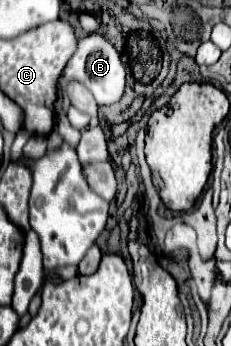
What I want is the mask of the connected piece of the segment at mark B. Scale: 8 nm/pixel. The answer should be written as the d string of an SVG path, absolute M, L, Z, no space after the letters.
M91 33L79 41L79 47L77 47L75 55L71 57L71 61L67 63L67 67L59 79L59 85L63 85L67 79L75 79L75 81L83 83L93 93L93 97L99 105L113 105L121 99L123 89L125 89L125 67L121 63L121 55L115 51L115 47L101 35Z

